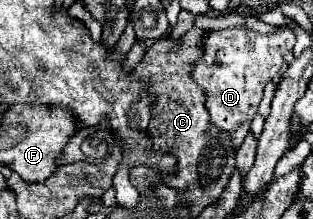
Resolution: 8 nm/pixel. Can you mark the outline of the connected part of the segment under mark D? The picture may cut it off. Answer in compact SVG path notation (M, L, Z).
M234 27L224 31L210 31L204 41L204 57L192 69L194 81L206 93L206 109L210 121L230 131L234 147L240 147L248 135L250 123L258 113L264 85L278 75L284 65L286 53L294 47L296 35L288 27L278 27L274 33L254 33L246 27Z

